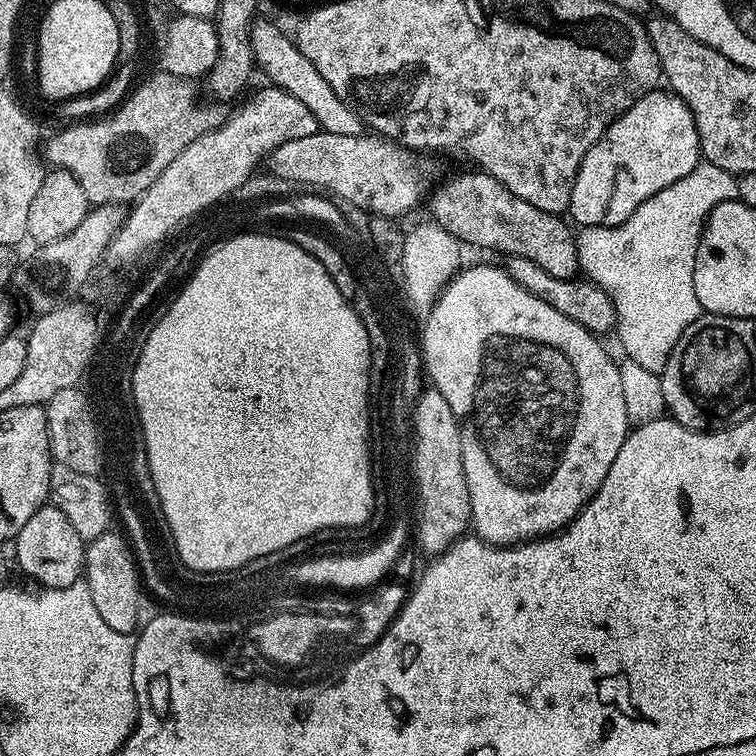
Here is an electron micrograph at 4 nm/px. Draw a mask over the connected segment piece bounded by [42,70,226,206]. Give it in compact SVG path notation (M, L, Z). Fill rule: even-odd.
M163 70L157 73L149 80L140 80L111 114L101 115L91 122L76 122L71 125L73 128L54 133L42 151L43 159L48 159L53 169L74 174L82 190L86 190L89 205L131 205L146 191L150 182L154 182L154 178L158 178L158 174L162 174L162 170L166 170L166 166L170 166L170 162L174 162L174 158L178 158L178 154L190 146L190 142L224 123L226 112L220 109L223 107L219 103L212 102L209 108L204 104L196 104L196 88L192 85L195 83L191 79L172 76Z

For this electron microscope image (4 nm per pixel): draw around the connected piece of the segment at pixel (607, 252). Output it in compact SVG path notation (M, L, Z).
M707 162L696 165L686 178L658 190L626 222L613 228L590 226L580 228L576 236L576 253L580 263L580 272L599 288L606 290L614 302L616 310L615 335L620 335L620 344L624 347L623 355L638 362L643 369L660 373L670 358L670 350L682 338L682 330L690 326L702 314L698 294L694 294L694 258L698 254L698 242L704 233L704 223L716 204L737 199L739 186L737 177Z

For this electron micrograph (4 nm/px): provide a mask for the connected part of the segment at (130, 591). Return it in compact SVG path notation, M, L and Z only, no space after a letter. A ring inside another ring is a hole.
M114 530L106 531L87 543L85 547L84 579L90 586L90 596L94 601L96 616L102 618L102 622L105 622L110 629L118 633L133 635L140 624L138 616L140 614L140 588L142 592L142 586L131 547L121 533L118 535L115 532Z

